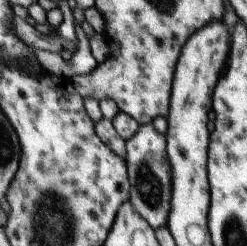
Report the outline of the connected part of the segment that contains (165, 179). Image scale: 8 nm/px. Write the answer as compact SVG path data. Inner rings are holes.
M139 124L138 131L126 142L126 167L131 183L129 199L134 209L152 226L166 227L172 193L171 165L167 154L166 136L152 124Z

